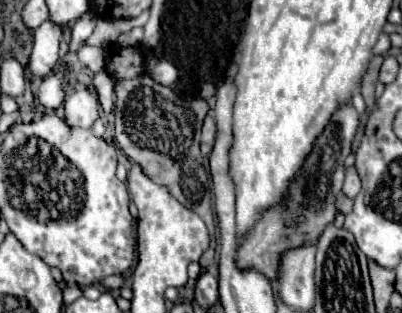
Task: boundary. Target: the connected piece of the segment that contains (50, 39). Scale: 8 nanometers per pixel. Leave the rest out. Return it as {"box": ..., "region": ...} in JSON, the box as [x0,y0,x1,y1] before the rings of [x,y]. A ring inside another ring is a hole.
{"box":[31,18,63,78],"region":[[[47,18],[35,32],[35,46],[31,56],[31,72],[39,78],[51,74],[59,60],[59,44],[63,38],[63,26]]]}

